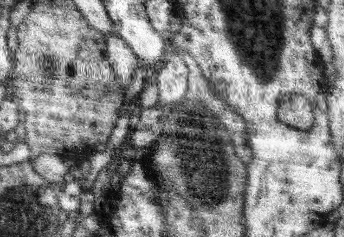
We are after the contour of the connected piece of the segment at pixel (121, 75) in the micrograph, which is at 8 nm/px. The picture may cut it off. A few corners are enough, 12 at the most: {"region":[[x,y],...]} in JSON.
{"region":[[116,32],[106,54],[117,82],[126,89],[139,59]]}

